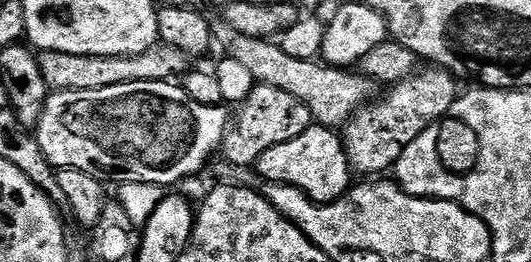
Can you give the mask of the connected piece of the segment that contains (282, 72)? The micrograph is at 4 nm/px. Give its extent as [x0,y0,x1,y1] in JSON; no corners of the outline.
[212,23,376,130]

